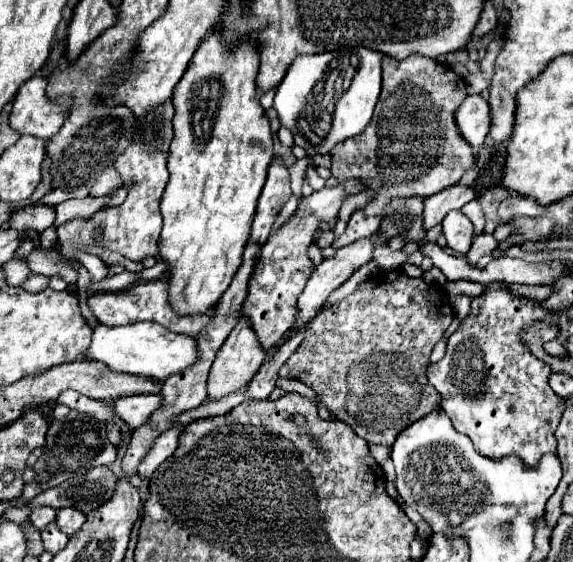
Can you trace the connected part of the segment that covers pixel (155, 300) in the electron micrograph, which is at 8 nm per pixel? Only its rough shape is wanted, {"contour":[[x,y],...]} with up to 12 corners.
{"contour":[[165,280],[87,298],[109,326],[151,320],[197,334],[215,314],[175,316]]}

